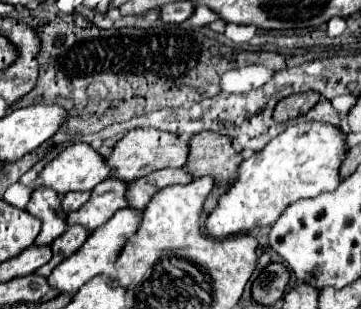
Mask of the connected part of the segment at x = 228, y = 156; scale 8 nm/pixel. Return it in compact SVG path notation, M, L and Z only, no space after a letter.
M202 131L194 135L188 147L190 147L190 153L184 169L194 179L204 175L214 177L214 187L206 197L206 203L202 209L202 219L206 219L216 207L218 197L228 189L228 185L232 185L242 157L232 149L230 137L214 131Z

